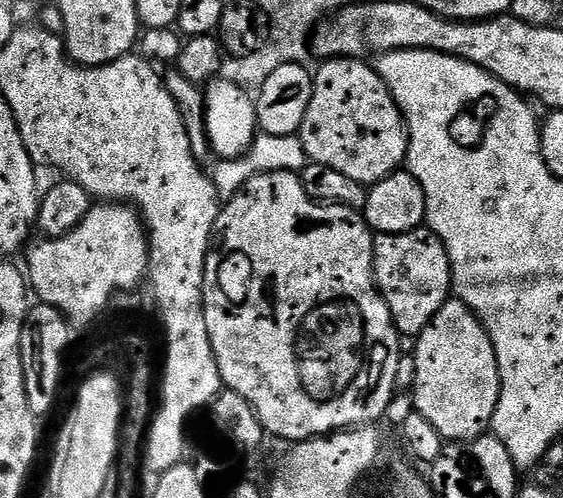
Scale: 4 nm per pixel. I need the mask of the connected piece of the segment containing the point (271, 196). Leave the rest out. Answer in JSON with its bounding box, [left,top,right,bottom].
[205,172,403,442]

